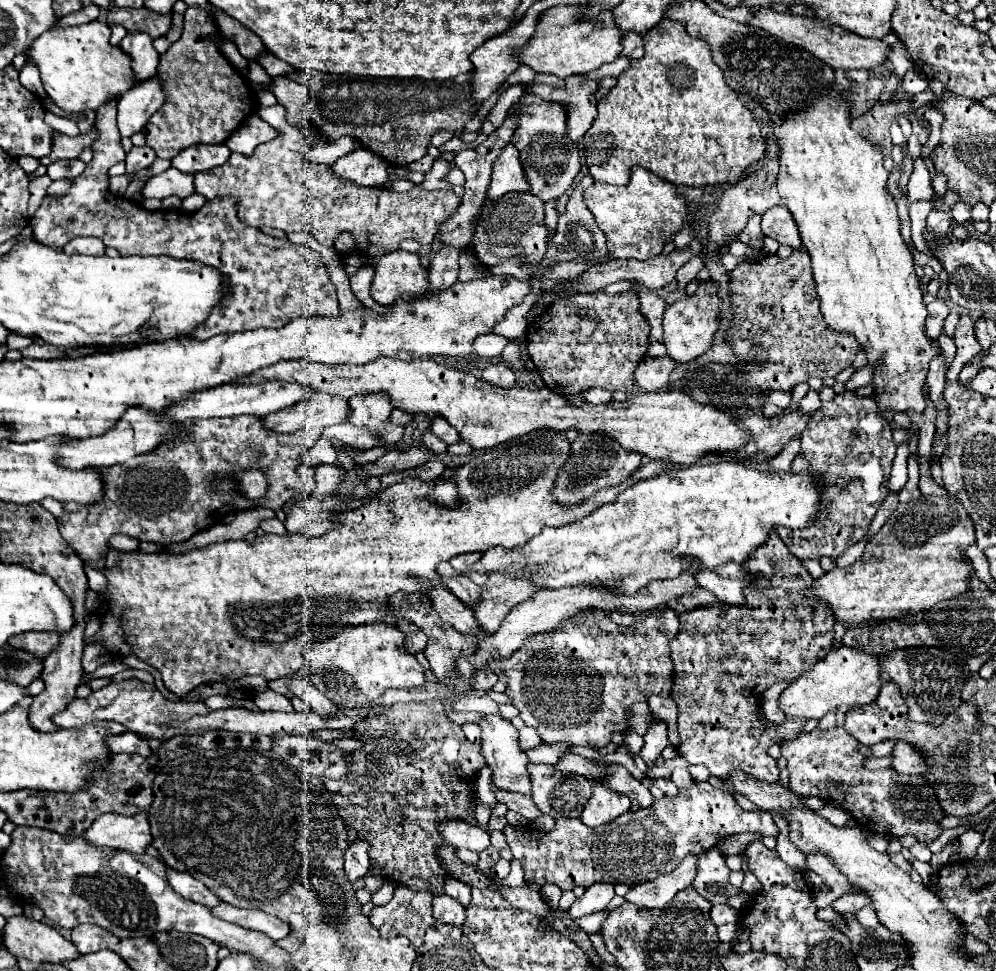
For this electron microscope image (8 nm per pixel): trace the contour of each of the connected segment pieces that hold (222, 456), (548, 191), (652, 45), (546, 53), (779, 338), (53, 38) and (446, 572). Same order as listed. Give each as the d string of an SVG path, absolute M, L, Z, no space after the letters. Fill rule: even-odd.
M234 416L234 418L212 418L212 419L192 419L179 423L184 430L178 440L166 442L160 448L156 448L150 454L136 456L128 462L102 468L104 472L104 484L106 484L106 496L104 504L92 504L92 506L82 506L82 504L64 504L64 514L58 518L62 538L74 548L74 552L80 556L82 562L86 564L98 564L104 560L106 552L110 550L110 538L116 534L134 538L138 542L156 542L156 544L174 544L174 542L184 542L192 534L206 530L218 522L230 512L242 512L250 508L272 508L274 512L284 506L292 496L296 496L302 488L302 482L298 478L296 468L300 466L302 454L306 454L320 438L320 430L300 430L294 434L278 434L268 428L264 428L262 418L256 416ZM234 466L242 468L260 468L268 474L270 488L264 498L260 500L246 500L240 496L232 494L214 494L210 484L212 476L228 472Z
M524 96L516 106L522 106L522 116L512 136L512 144L520 150L520 160L530 182L530 192L542 202L556 200L572 186L580 170L578 148L566 136L566 112L562 104L546 102L538 96Z
M668 18L660 20L660 24L656 24L656 28L650 28L644 34L644 56L640 60L634 60L630 64L630 68L624 70L618 76L618 84L606 96L602 96L602 100L598 102L598 116L596 116L592 128L584 134L582 146L584 146L584 152L586 152L586 166L590 170L590 176L596 182L608 182L608 184L614 184L614 186L628 186L628 174L632 172L634 166L642 166L642 168L654 172L656 176L660 176L660 178L664 178L672 184L684 184L684 186L708 186L708 184L724 184L724 182L734 184L734 182L740 180L742 172L748 166L758 162L758 158L762 156L762 152L766 148L758 122L754 120L752 112L738 100L736 92L732 92L732 88L728 88L728 84L724 82L722 70L712 62L712 54L710 54L708 44L700 38L688 36L688 32L684 28L684 22L676 22L676 20L668 20Z
M556 6L546 10L538 20L534 38L526 48L522 48L520 62L528 64L536 72L550 72L558 78L566 78L570 74L588 74L606 62L614 62L622 52L622 32L620 28L616 28L616 24L612 24L612 10L604 10L596 20L588 20L586 16L582 16L584 10L588 8L580 10L580 6Z
M800 248L800 250L794 250L788 258L780 258L780 256L762 256L758 260L744 260L742 264L738 264L732 272L730 272L730 296L732 296L732 310L734 310L734 324L728 332L728 342L732 344L734 348L734 354L740 362L746 362L748 366L744 366L744 382L748 386L752 386L754 390L792 390L796 384L800 382L806 382L808 378L816 376L816 378L830 378L830 376L836 376L838 372L842 372L844 368L852 366L860 346L856 344L856 338L854 336L848 336L848 332L832 332L832 328L828 328L828 324L824 324L824 316L820 316L820 298L816 296L816 282L812 280L812 264L810 264L810 256L808 256L808 250Z
M98 20L62 30L54 28L34 40L28 58L32 58L40 68L46 94L62 110L70 114L98 110L136 86L136 76L132 76L132 58L122 48L112 46L108 40L110 28Z
M444 562L438 566L440 578L444 580L446 588L460 598L468 608L472 608L472 604L480 602L480 586L476 586L468 576L456 574L456 570L450 566L450 562Z

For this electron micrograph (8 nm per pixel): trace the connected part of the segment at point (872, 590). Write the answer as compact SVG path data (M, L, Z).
M922 496L898 504L880 532L868 542L862 557L850 568L826 572L808 590L808 596L822 598L834 610L836 620L850 626L916 614L968 590L974 568L964 552L974 542L974 520L958 498Z

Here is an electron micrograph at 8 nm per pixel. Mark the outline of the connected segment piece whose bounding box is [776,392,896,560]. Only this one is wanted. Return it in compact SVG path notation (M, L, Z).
M842 392L812 414L800 440L802 450L792 462L792 472L812 470L824 478L826 498L822 502L822 518L806 530L778 528L776 532L800 560L818 560L822 556L836 560L868 534L878 506L886 500L890 468L896 456L892 430L888 420L880 416L872 396Z

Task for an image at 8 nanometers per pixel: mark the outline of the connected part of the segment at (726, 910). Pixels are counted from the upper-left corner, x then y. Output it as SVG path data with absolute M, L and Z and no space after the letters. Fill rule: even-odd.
M716 904L716 906L712 906L712 912L710 912L710 918L712 918L712 922L716 926L720 926L720 924L736 924L740 920L740 916L742 916L742 912L728 906L728 904Z

